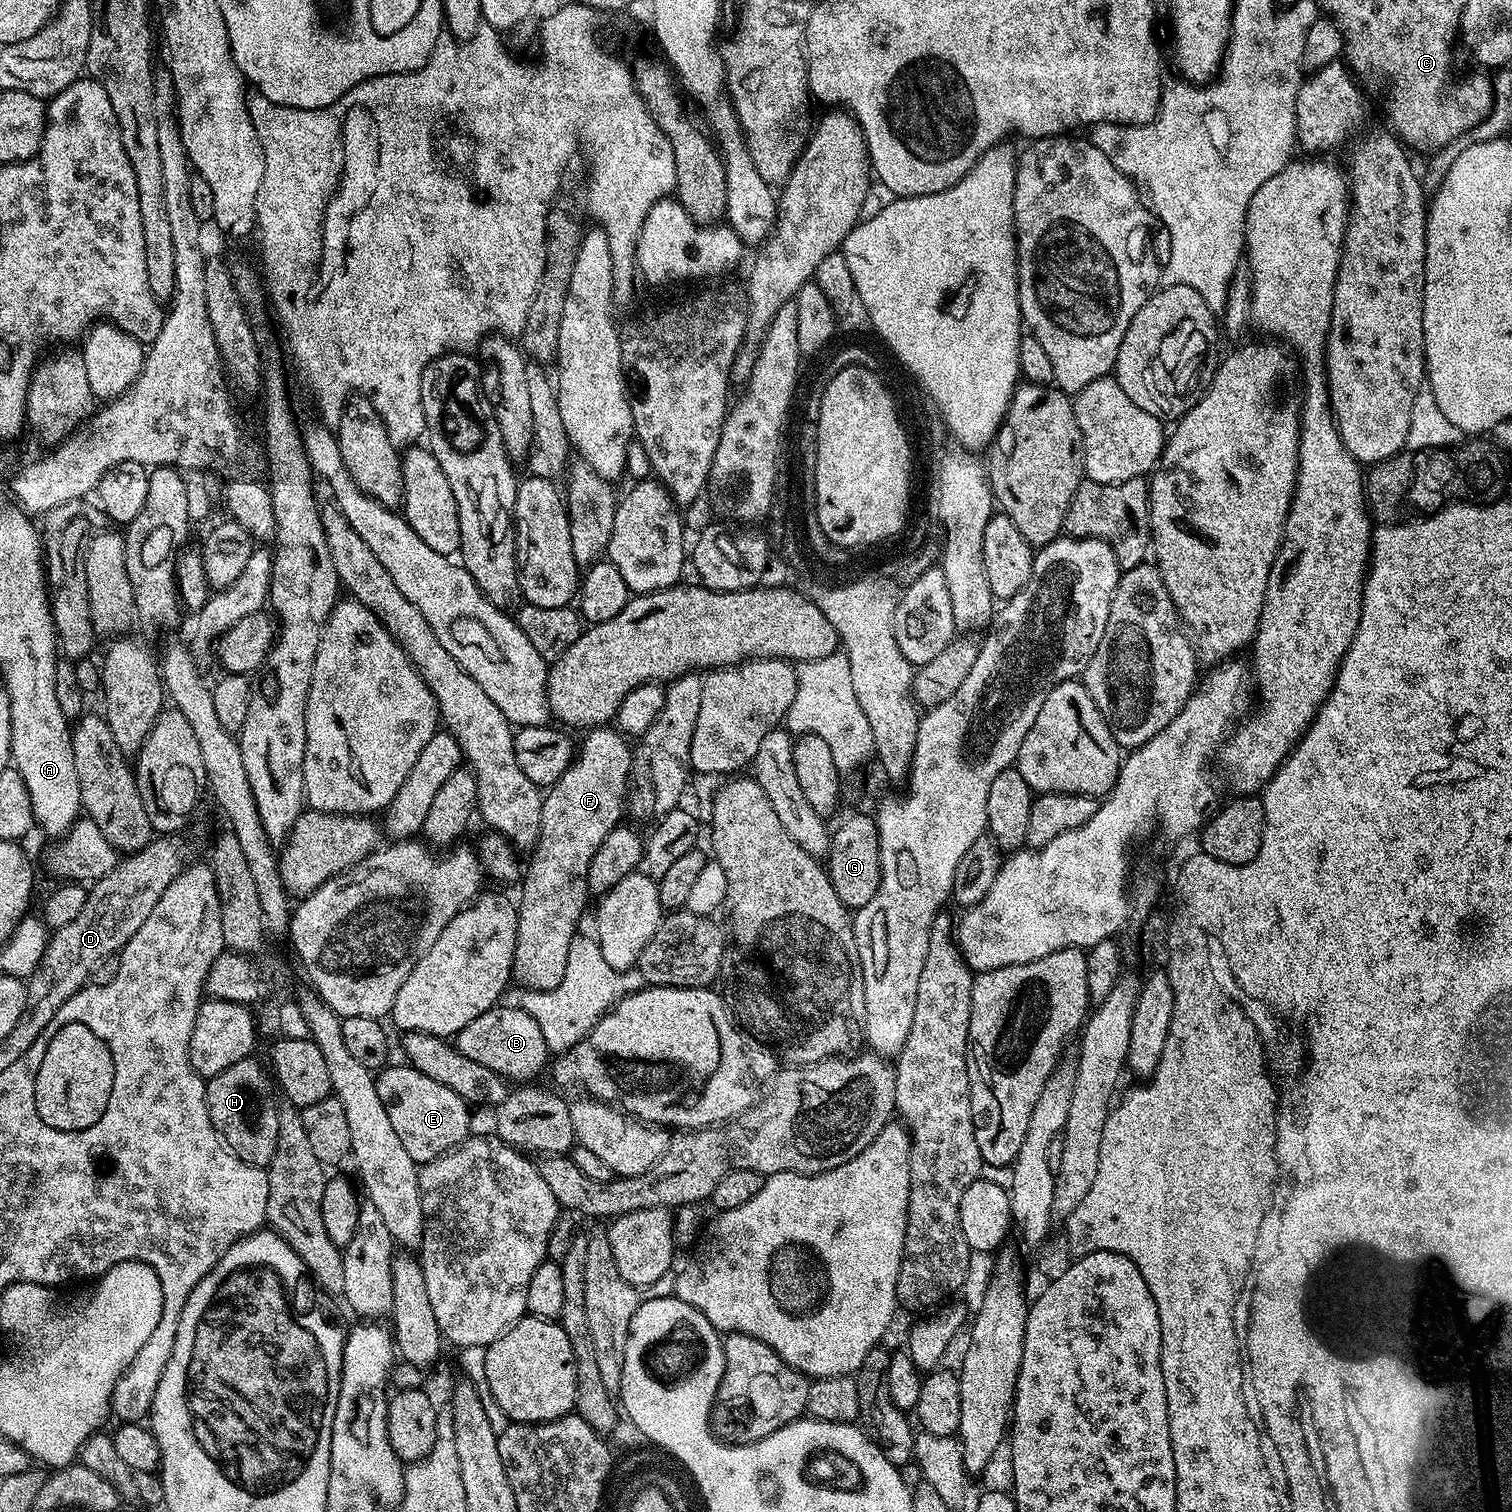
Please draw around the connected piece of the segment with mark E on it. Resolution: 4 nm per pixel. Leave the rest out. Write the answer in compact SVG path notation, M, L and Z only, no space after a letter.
M385 1067L376 1076L378 1098L382 1098L382 1106L386 1106L386 1114L406 1154L410 1154L415 1164L423 1166L459 1148L473 1131L469 1104L454 1090L446 1090L446 1086L434 1082L434 1078L426 1078L414 1067L392 1067Z

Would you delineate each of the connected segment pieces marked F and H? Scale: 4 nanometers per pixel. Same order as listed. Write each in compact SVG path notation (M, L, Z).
M612 726L591 729L585 736L572 767L543 793L540 837L519 885L512 980L533 992L554 990L562 982L570 946L578 935L576 923L590 899L590 862L602 838L621 823L620 815L626 812L633 745Z
M249 1058L242 1062L234 1062L234 1066L222 1070L222 1074L211 1077L207 1085L206 1102L210 1122L216 1127L217 1134L224 1139L225 1144L231 1148L232 1153L256 1168L264 1168L271 1164L278 1146L280 1110L278 1096L269 1073L268 1076L264 1073L263 1066L256 1058Z

